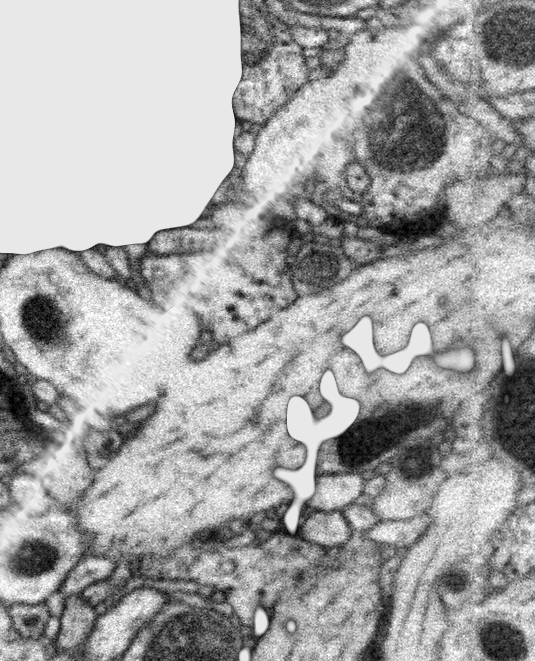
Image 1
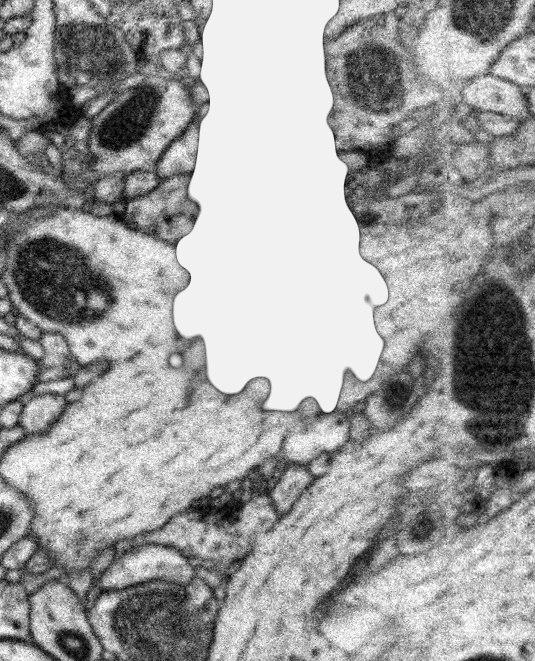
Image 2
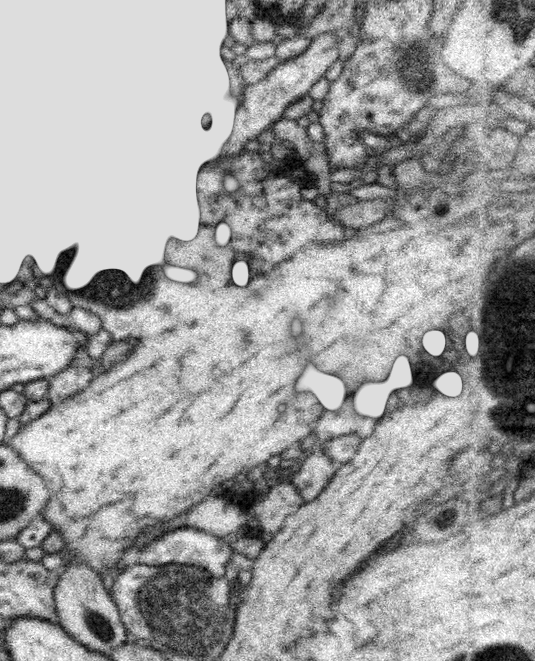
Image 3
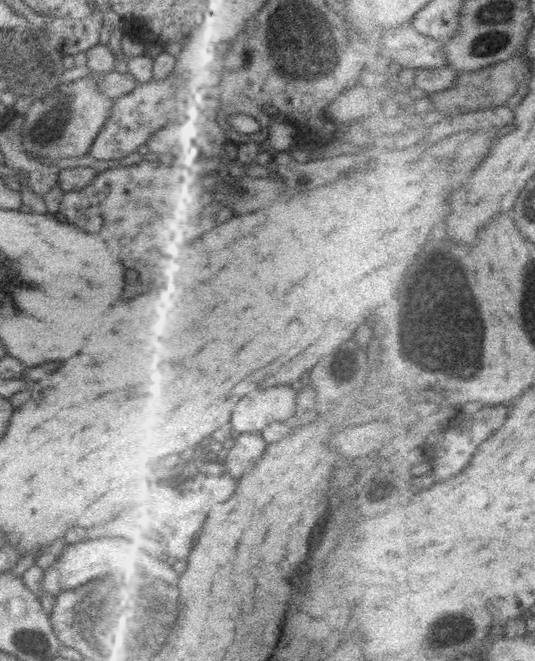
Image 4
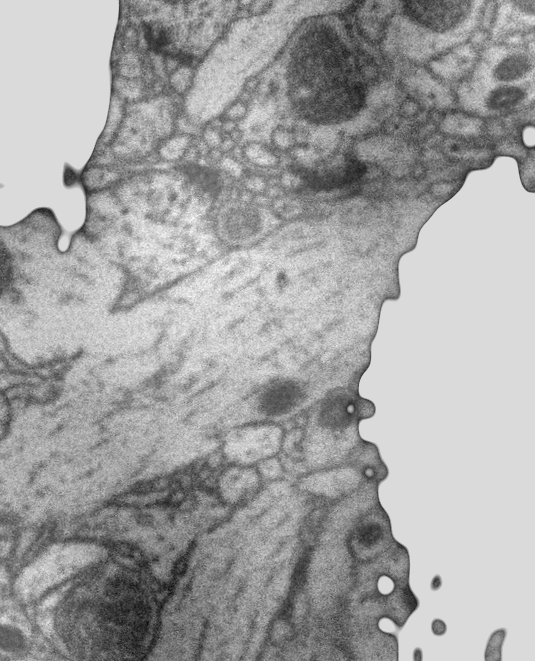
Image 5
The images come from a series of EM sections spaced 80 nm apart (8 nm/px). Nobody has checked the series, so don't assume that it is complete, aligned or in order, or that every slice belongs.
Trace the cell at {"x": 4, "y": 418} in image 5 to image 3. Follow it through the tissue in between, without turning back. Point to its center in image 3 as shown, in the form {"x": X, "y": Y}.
{"x": 70, "y": 382}

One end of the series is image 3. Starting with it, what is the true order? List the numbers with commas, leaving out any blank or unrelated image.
3, 2, 4, 5, 1

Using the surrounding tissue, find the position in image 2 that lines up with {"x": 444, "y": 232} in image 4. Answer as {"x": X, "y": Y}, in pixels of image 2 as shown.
{"x": 505, "y": 276}

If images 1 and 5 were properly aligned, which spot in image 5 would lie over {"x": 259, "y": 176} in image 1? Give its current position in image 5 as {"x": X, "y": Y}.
{"x": 191, "y": 112}

